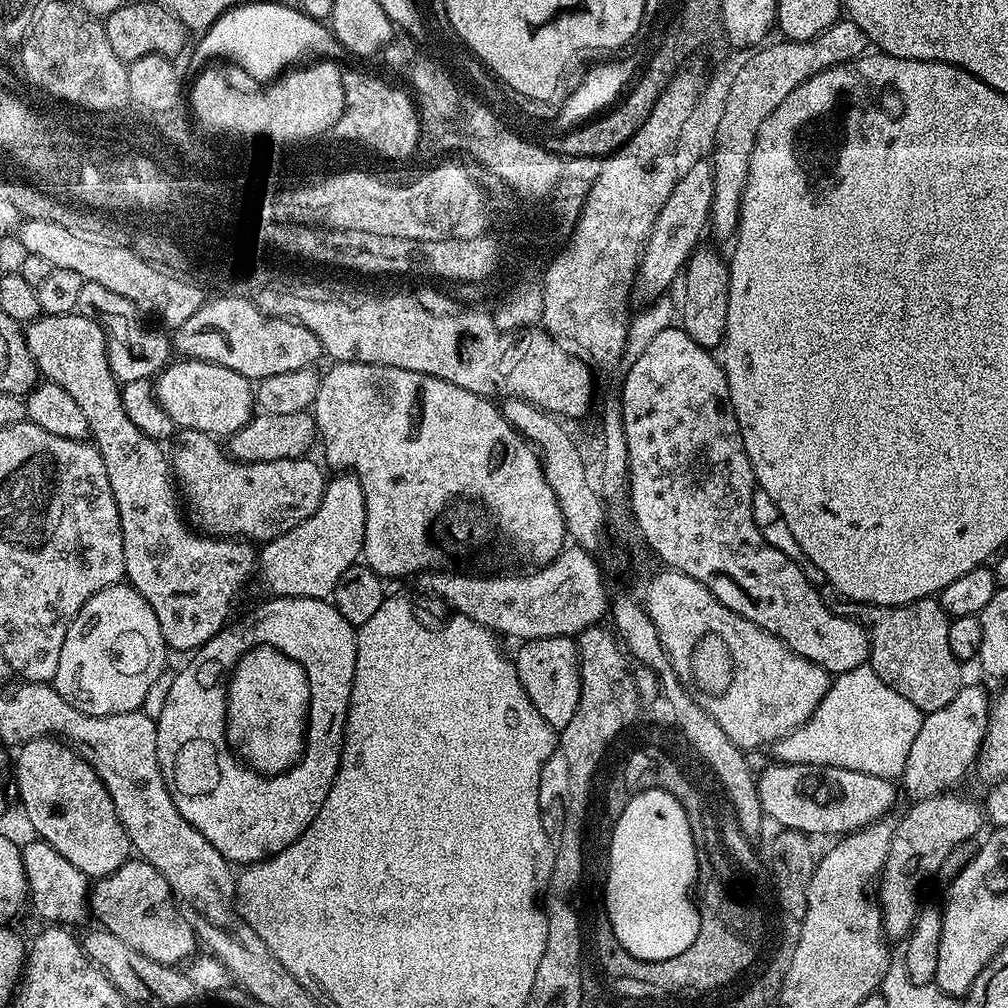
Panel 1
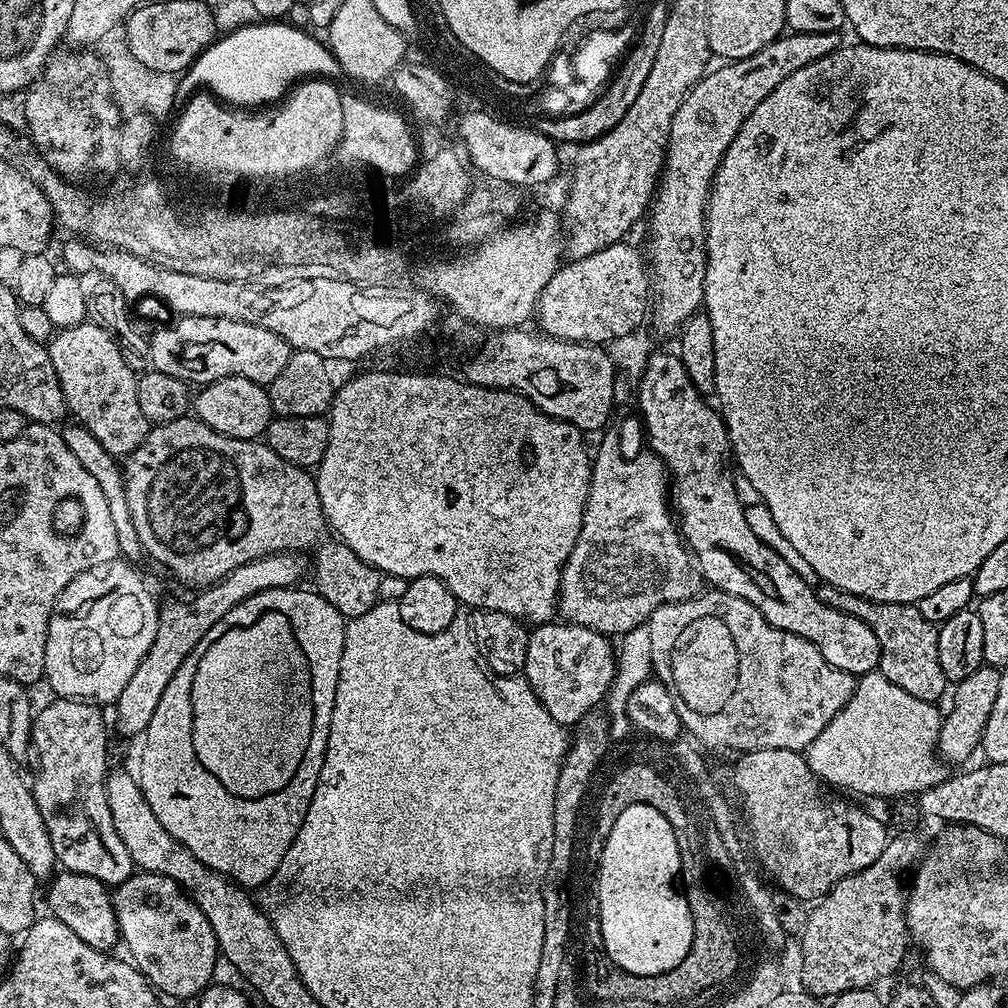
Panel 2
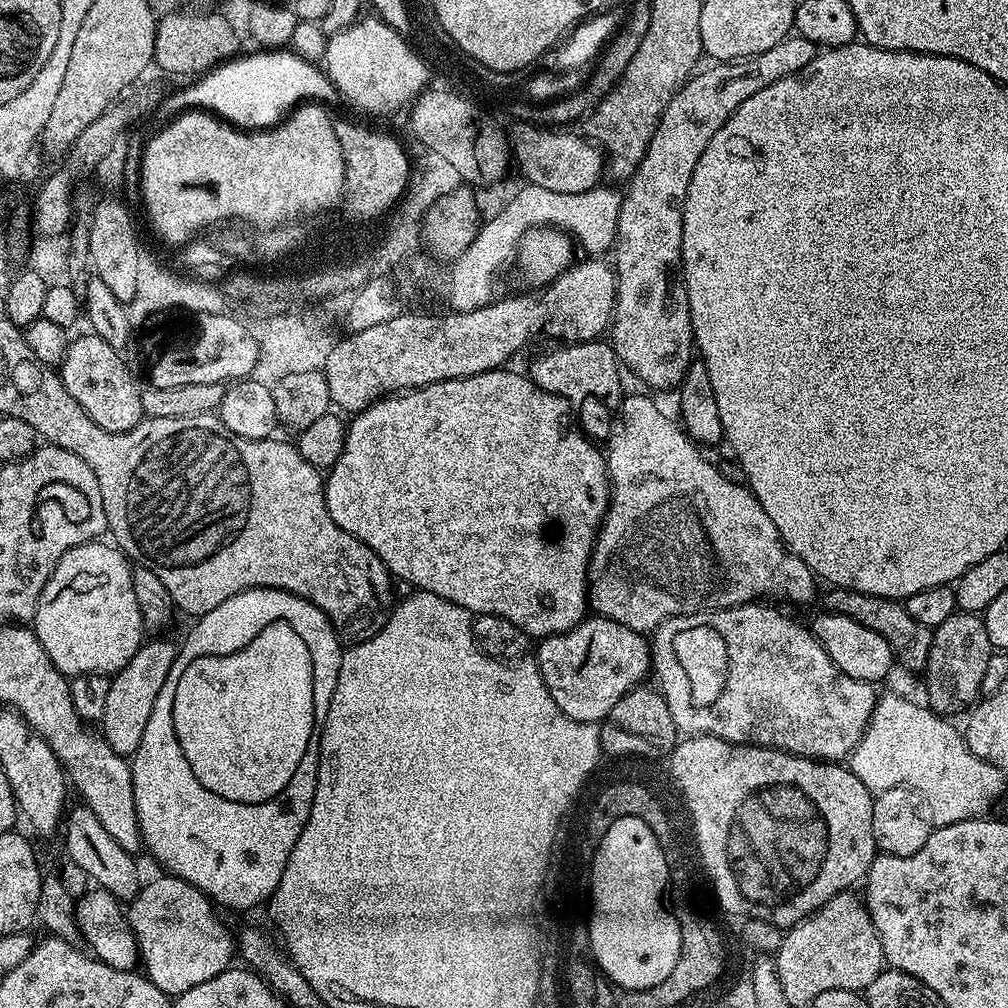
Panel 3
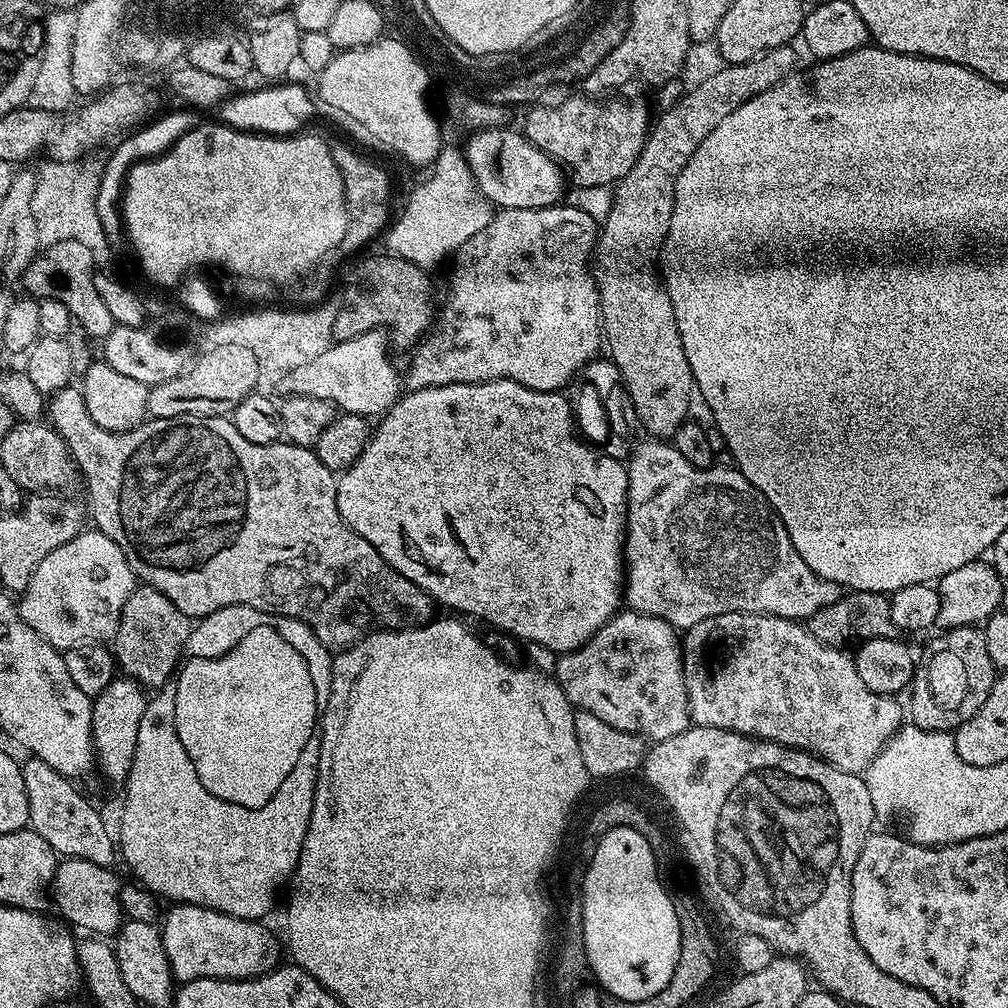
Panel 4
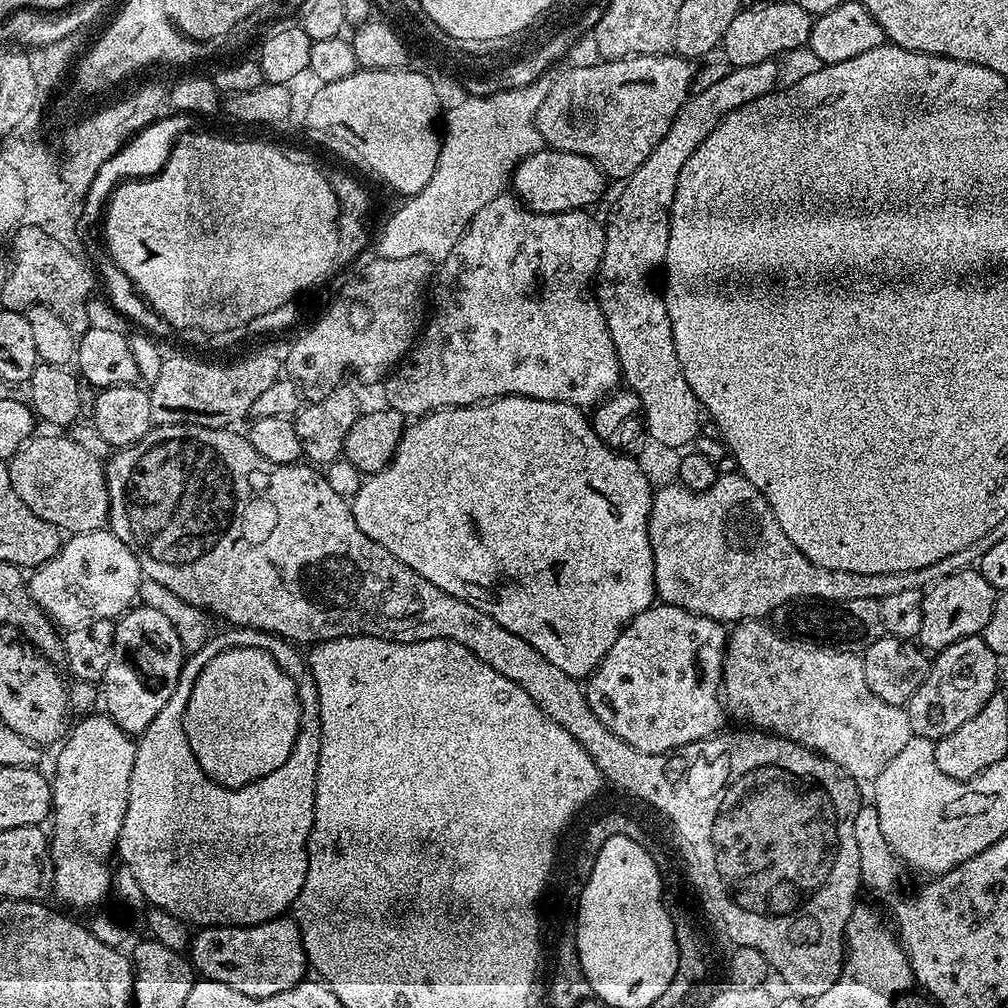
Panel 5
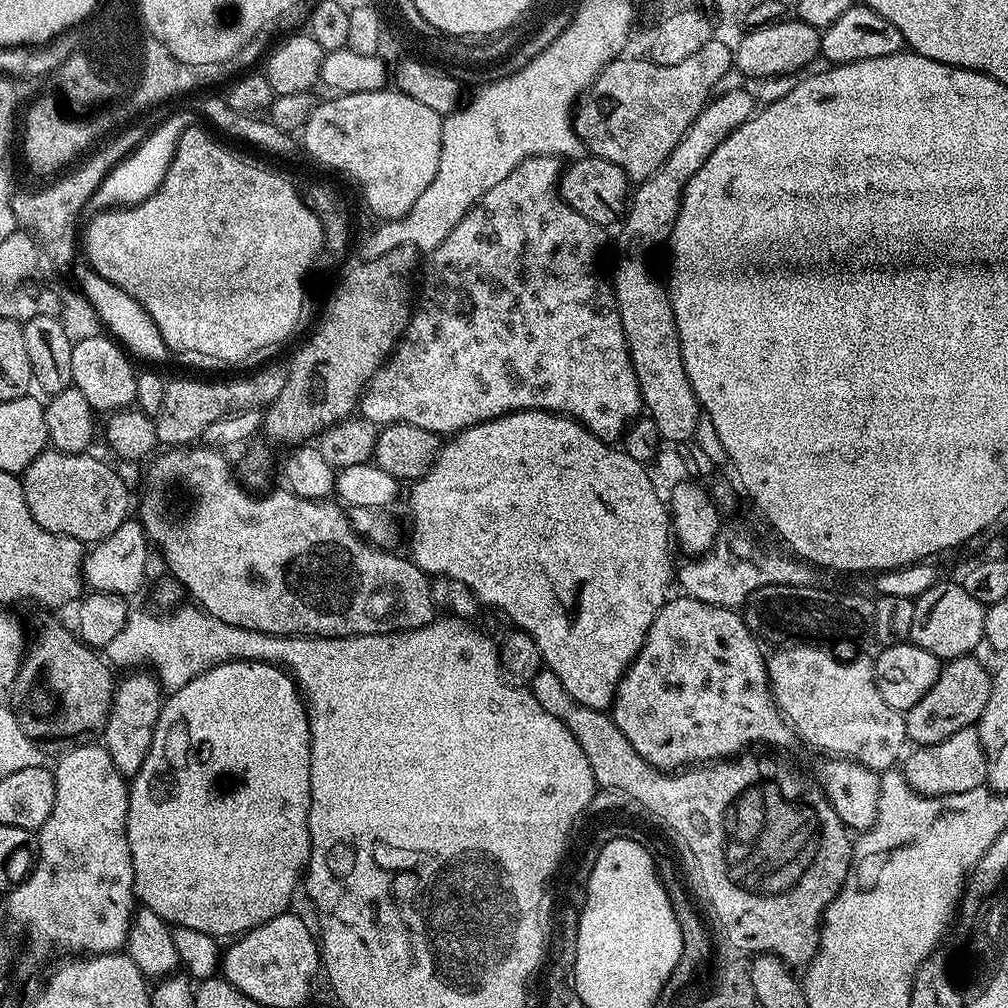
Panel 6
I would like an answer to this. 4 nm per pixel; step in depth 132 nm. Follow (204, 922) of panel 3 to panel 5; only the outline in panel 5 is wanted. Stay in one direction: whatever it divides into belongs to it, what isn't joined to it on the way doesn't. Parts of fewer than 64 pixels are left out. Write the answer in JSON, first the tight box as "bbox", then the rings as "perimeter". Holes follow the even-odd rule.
{"bbox":[190,914,309,998],"perimeter":[[[285,914],[245,928],[204,926],[197,932],[190,941],[193,969],[203,979],[226,982],[226,986],[234,986],[234,990],[242,994],[250,994],[254,998],[282,994],[282,990],[290,990],[290,986],[305,979],[309,971],[302,934],[291,915]]]}

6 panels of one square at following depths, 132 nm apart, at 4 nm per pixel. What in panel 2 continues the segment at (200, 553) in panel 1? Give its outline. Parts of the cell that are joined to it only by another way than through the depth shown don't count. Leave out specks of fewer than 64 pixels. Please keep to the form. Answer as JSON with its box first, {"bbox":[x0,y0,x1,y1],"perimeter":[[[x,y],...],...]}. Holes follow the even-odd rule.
{"bbox":[47,322,150,458],"perimeter":[[[85,322],[73,328],[61,328],[47,345],[67,411],[77,416],[78,424],[90,432],[111,456],[127,458],[147,438],[150,425],[142,406],[138,406],[137,373],[126,362],[116,338],[99,324]]]}

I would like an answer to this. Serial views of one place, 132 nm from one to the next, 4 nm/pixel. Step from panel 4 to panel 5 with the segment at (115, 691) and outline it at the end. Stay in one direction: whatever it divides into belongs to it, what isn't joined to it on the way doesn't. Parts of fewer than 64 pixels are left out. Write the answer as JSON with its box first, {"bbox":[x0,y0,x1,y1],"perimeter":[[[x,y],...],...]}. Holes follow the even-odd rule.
{"bbox":[50,714,136,908],"perimeter":[[[106,714],[100,716],[85,715],[85,720],[80,720],[71,725],[66,739],[59,745],[60,753],[56,756],[56,773],[51,773],[50,783],[52,786],[52,811],[50,813],[50,847],[52,849],[52,892],[57,896],[63,907],[68,908],[92,908],[95,904],[103,902],[112,892],[113,865],[108,865],[108,859],[113,859],[116,852],[116,840],[120,837],[122,822],[126,818],[126,802],[130,794],[130,774],[134,770],[134,758],[136,757],[136,740],[129,736],[127,732],[116,725],[116,723]]]}

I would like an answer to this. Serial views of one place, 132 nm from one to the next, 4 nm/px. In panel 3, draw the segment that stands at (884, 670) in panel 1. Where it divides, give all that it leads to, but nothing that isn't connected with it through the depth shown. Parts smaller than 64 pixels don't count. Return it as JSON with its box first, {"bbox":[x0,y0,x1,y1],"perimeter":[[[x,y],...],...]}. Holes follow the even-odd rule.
{"bbox":[823,587,933,674],"perimeter":[[[833,587],[825,594],[823,607],[827,611],[849,616],[854,622],[882,634],[882,638],[886,638],[886,642],[892,647],[892,655],[899,667],[901,664],[902,667],[909,668],[916,674],[923,673],[924,669],[927,668],[933,629],[914,622],[914,618],[910,618],[910,614],[906,614],[901,601],[882,598],[849,588]]]}

